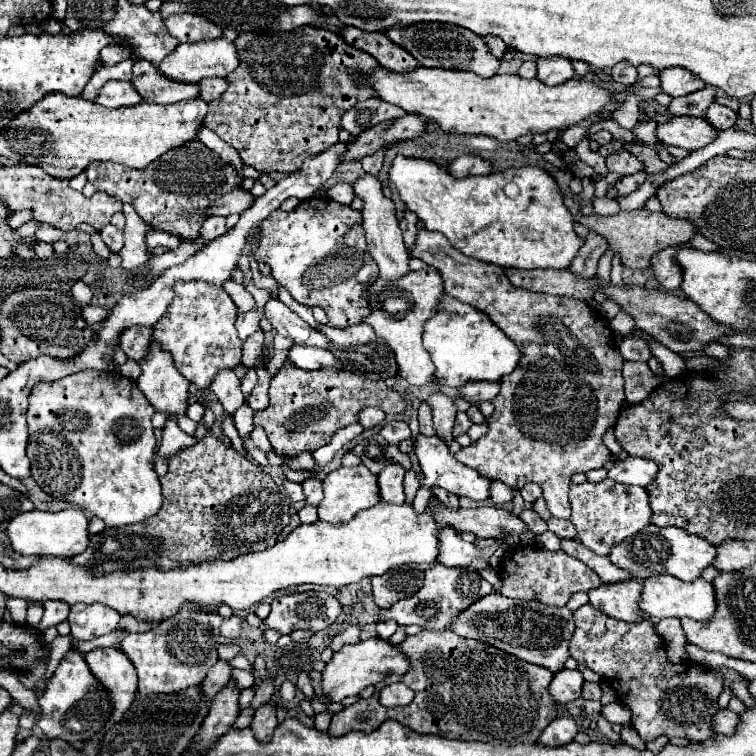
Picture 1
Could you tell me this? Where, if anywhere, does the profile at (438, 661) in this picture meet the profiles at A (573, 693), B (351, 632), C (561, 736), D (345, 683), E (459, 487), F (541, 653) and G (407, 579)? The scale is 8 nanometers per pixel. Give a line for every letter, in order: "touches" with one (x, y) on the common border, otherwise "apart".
A: touches (550, 690)
B: apart
C: touches (544, 728)
D: touches (397, 674)
E: apart
F: touches (501, 650)
G: apart

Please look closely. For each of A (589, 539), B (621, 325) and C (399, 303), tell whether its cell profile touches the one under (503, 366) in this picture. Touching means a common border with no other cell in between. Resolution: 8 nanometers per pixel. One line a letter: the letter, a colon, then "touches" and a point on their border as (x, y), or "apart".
A: apart
B: apart
C: touches (422, 340)

